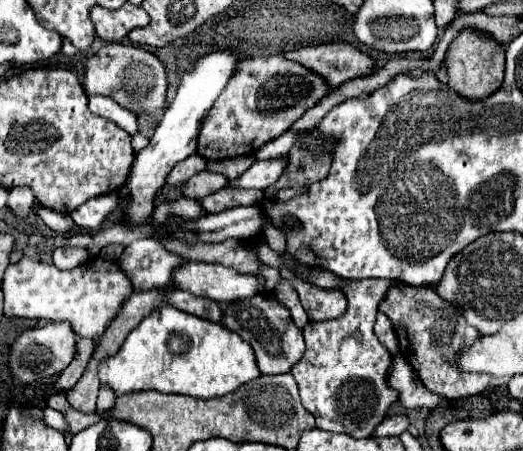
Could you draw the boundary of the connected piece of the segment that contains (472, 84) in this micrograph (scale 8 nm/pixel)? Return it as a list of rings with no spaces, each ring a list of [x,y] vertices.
[[[477,28],[461,30],[445,54],[445,72],[449,86],[467,100],[483,100],[501,88],[505,76],[505,50]]]

